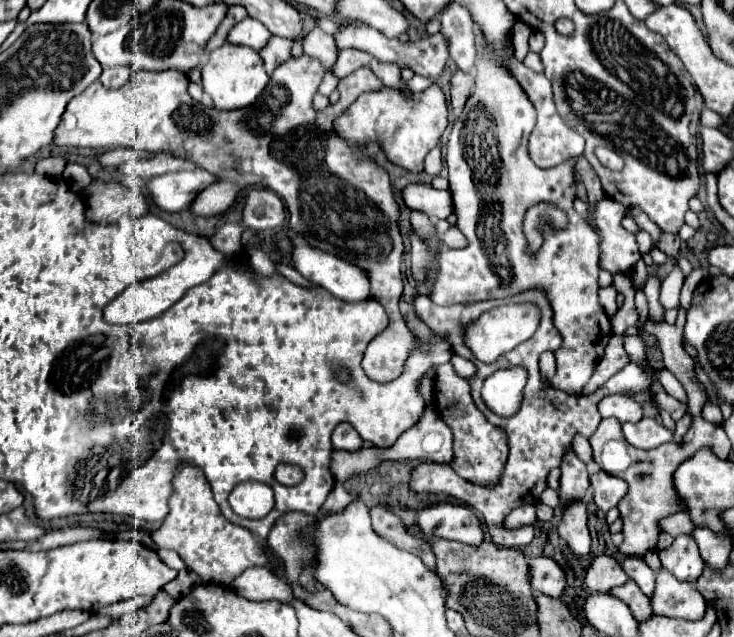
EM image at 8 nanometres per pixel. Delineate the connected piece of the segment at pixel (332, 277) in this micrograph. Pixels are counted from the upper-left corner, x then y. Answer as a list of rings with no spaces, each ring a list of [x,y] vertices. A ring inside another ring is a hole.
[[[300,244],[300,246],[292,248],[292,266],[306,280],[310,280],[310,284],[322,286],[324,290],[328,290],[336,298],[342,298],[346,302],[358,302],[358,300],[368,298],[368,288],[370,288],[368,274],[362,268],[358,268],[358,266],[354,266],[354,264],[338,258],[336,254],[324,252],[320,248],[314,248],[314,246],[308,246],[308,244]]]

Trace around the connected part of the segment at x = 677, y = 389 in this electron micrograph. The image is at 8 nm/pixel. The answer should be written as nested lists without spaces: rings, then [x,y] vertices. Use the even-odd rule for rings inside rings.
[[[666,368],[661,370],[659,374],[659,381],[667,393],[684,404],[687,404],[687,395],[683,386],[670,371],[666,370]]]

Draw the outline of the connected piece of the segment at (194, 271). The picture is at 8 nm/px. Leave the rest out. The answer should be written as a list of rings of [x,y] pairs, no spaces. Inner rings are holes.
[[[174,228],[174,240],[182,244],[182,248],[186,250],[186,256],[182,262],[178,262],[178,266],[172,268],[172,272],[162,272],[154,278],[136,282],[132,286],[128,286],[118,298],[114,298],[106,308],[104,308],[104,320],[110,324],[134,324],[134,322],[144,322],[150,318],[160,316],[162,312],[166,312],[166,308],[170,308],[174,302],[178,302],[182,298],[182,294],[196,286],[206,282],[222,264],[226,264],[228,260],[236,260],[236,258],[228,258],[220,252],[216,252],[208,238],[202,236],[194,236],[188,232],[182,232],[178,228]]]

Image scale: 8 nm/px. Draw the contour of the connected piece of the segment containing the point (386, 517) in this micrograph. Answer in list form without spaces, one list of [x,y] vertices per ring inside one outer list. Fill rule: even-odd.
[[[384,504],[372,506],[370,518],[372,518],[372,530],[378,536],[382,536],[384,540],[388,540],[390,544],[394,544],[398,548],[414,552],[416,556],[420,556],[420,560],[426,564],[426,568],[434,570],[434,554],[430,550],[420,550],[418,540],[406,534],[404,522],[396,514],[392,514]]]

